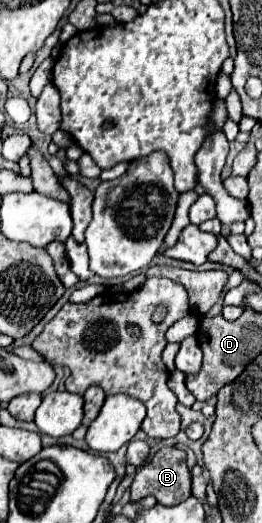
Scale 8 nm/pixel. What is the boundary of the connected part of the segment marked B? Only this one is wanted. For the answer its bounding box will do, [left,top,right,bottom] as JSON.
[130,448,190,506]

